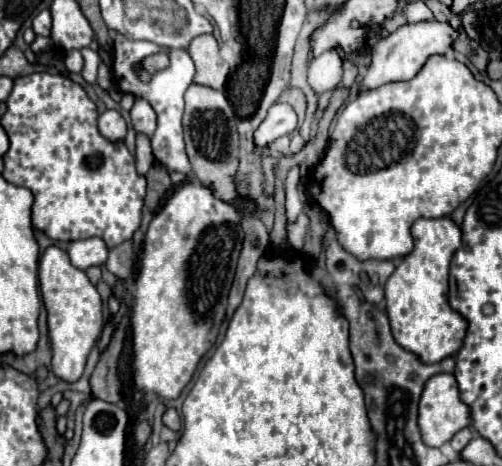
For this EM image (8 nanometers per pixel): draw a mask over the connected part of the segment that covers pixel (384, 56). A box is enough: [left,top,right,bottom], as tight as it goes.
[361,22,457,92]

